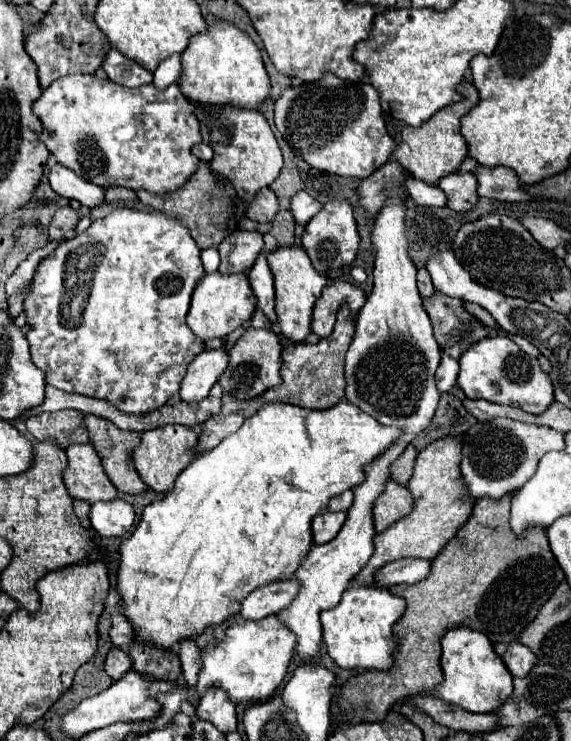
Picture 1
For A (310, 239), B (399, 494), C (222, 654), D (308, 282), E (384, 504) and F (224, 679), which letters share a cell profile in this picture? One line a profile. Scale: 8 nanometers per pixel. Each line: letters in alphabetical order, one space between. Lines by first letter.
A
B E
C F
D

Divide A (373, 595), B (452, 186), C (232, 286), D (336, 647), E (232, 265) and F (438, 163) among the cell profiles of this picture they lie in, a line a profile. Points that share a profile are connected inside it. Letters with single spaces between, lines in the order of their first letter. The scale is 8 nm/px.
A D
B
C
E
F

